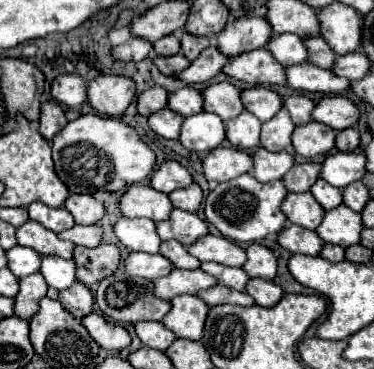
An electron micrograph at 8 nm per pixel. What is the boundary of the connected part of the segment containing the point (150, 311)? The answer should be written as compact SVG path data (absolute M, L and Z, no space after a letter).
M119 266L119 270L113 276L99 282L95 302L99 304L103 316L107 316L115 322L139 322L139 320L157 320L159 322L169 312L169 306L171 306L167 300L153 298L153 282L125 274L123 266Z

